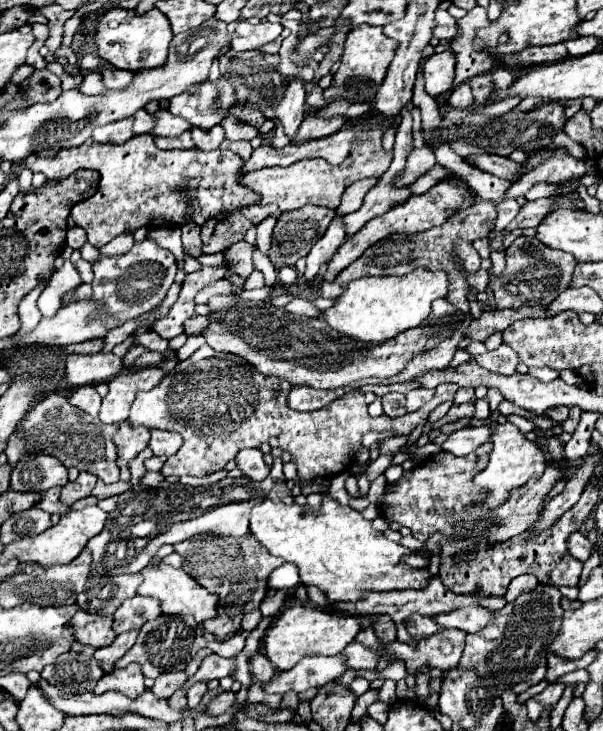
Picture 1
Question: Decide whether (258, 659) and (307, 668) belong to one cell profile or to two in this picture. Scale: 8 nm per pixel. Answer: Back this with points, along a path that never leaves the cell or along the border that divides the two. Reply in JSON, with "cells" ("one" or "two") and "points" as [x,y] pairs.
{"cells":"two","points":[[263,684],[269,683],[273,678],[275,678],[275,676],[277,676],[278,672]]}

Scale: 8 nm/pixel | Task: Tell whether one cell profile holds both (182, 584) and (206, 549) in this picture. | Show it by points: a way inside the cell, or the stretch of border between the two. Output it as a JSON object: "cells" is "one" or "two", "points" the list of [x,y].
{"cells":"two","points":[[181,568],[188,575],[191,575],[204,589],[217,595],[216,616],[201,624]]}

